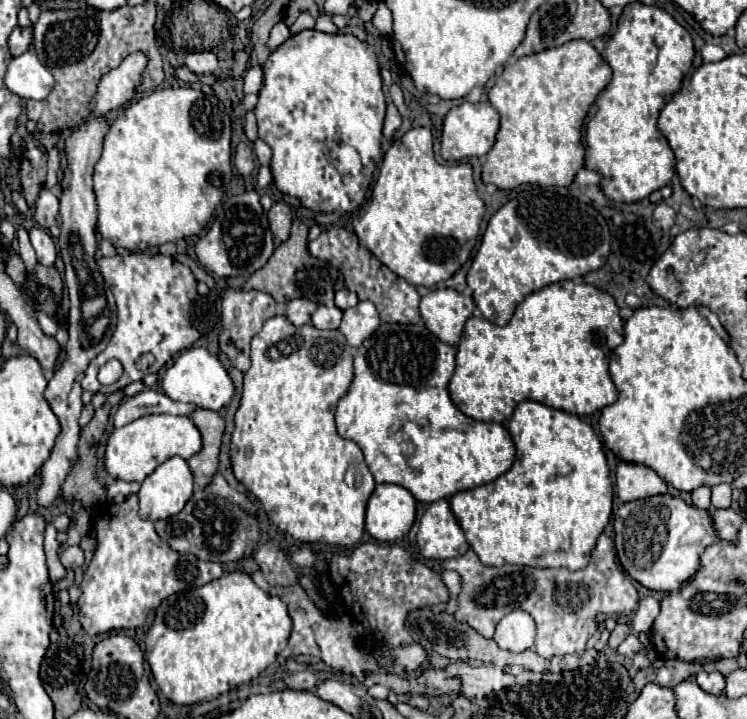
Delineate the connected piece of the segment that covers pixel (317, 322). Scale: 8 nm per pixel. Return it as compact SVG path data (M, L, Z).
M319 305L317 311L311 315L311 323L317 329L339 329L341 317L343 317L343 311L341 309Z

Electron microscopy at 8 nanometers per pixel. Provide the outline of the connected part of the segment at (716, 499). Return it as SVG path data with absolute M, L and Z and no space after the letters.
M721 483L721 485L715 485L713 487L713 493L711 493L711 503L713 507L717 509L725 509L725 507L731 507L731 485L727 483Z

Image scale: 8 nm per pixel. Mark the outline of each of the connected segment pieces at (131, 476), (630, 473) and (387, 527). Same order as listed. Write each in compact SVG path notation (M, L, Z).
M145 415L139 417L113 433L107 439L105 447L105 469L111 477L121 481L137 481L141 483L147 475L151 475L163 461L173 455L189 459L201 449L201 433L193 425L189 417L183 415Z
M619 461L615 467L615 487L623 503L667 493L665 481L653 469L627 461Z
M377 485L365 515L365 529L383 543L393 543L409 533L415 521L415 499L401 485Z

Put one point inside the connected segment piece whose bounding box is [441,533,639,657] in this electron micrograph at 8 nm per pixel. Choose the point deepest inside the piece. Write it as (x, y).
(564, 605)

